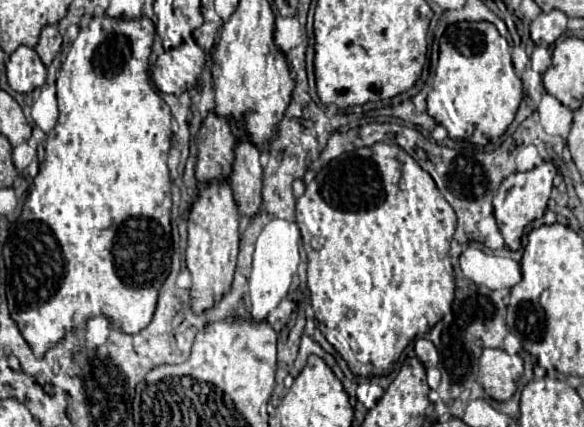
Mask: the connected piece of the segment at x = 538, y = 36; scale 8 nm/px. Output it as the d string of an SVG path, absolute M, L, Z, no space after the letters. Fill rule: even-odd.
M551 10L551 12L541 12L533 22L531 22L531 40L537 46L553 46L553 42L565 32L567 28L567 14L561 10Z

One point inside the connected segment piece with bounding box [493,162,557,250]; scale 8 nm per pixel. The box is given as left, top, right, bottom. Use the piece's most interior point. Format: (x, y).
(522, 197)

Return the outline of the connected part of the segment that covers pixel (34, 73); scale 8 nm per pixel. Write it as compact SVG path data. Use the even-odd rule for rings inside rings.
M19 46L6 64L9 86L15 92L29 94L45 84L45 66L37 52L29 46Z

